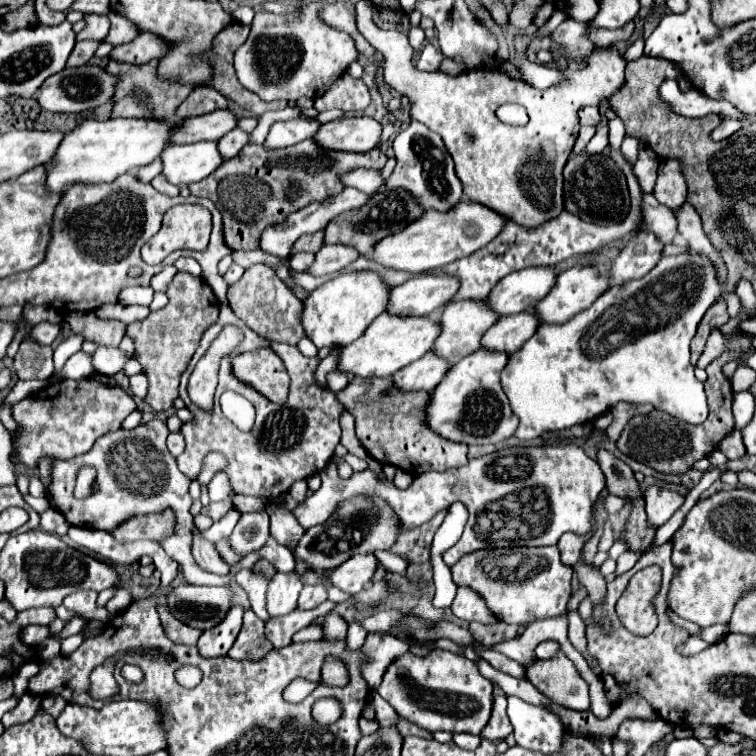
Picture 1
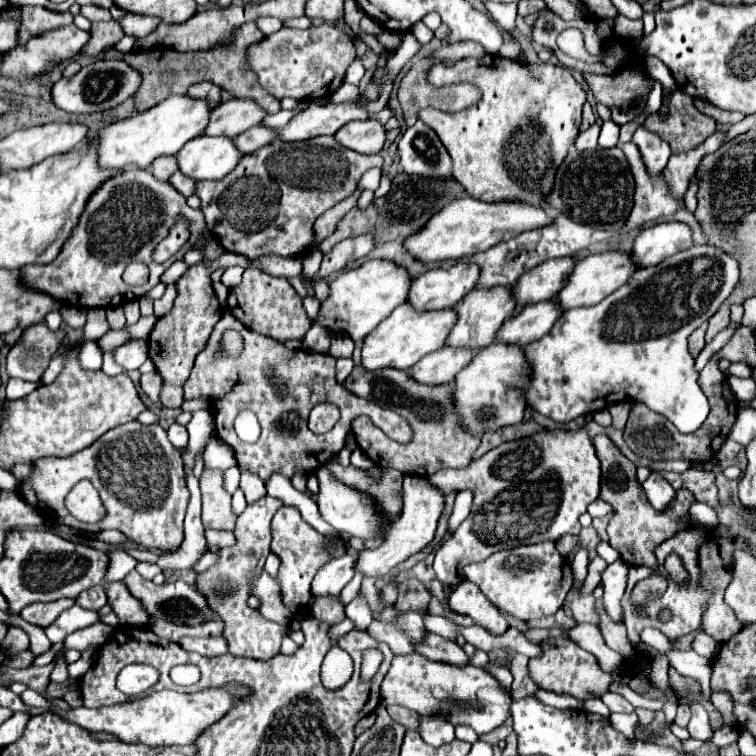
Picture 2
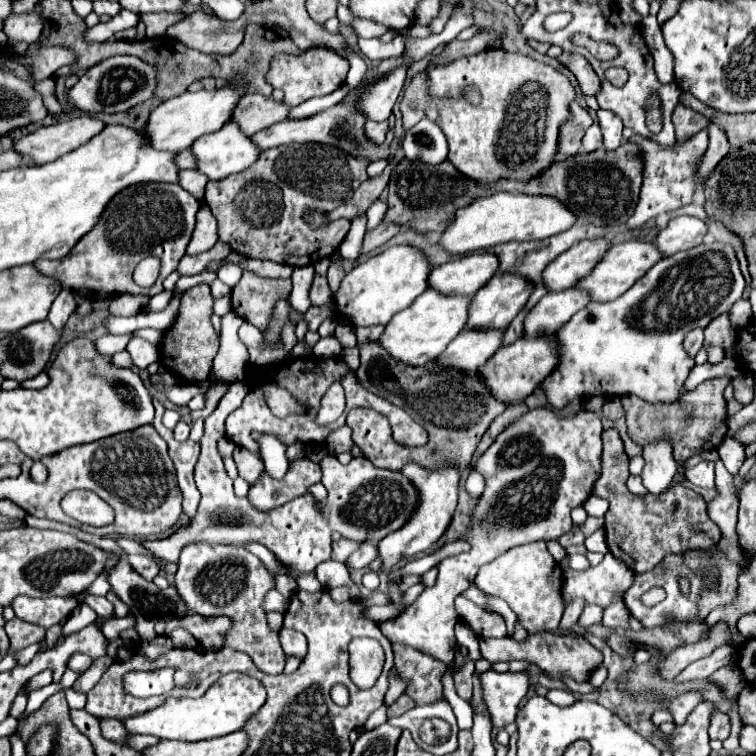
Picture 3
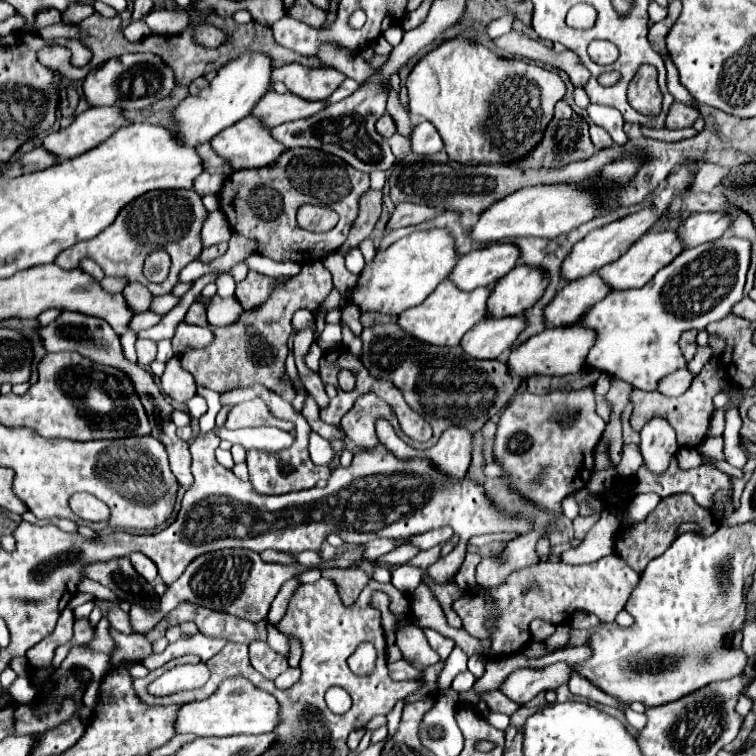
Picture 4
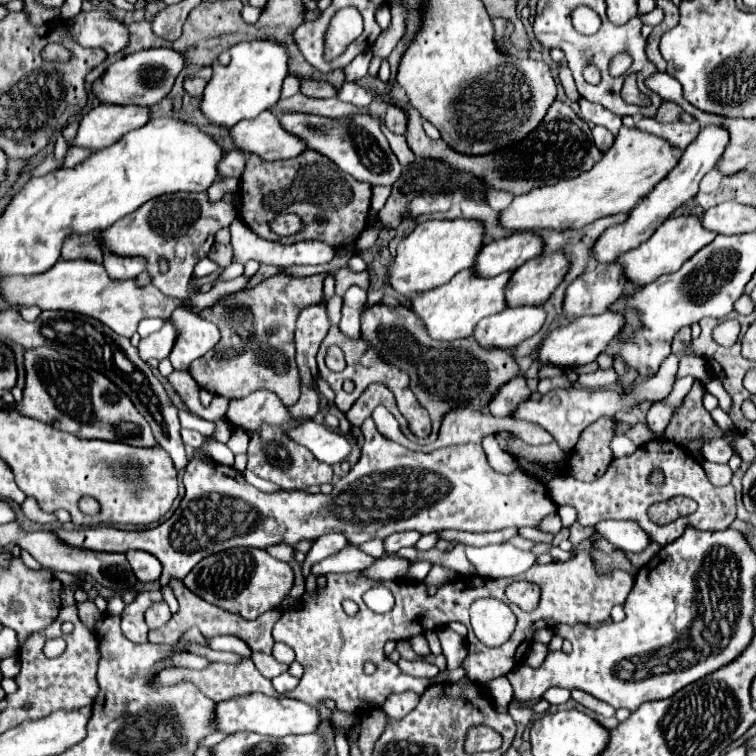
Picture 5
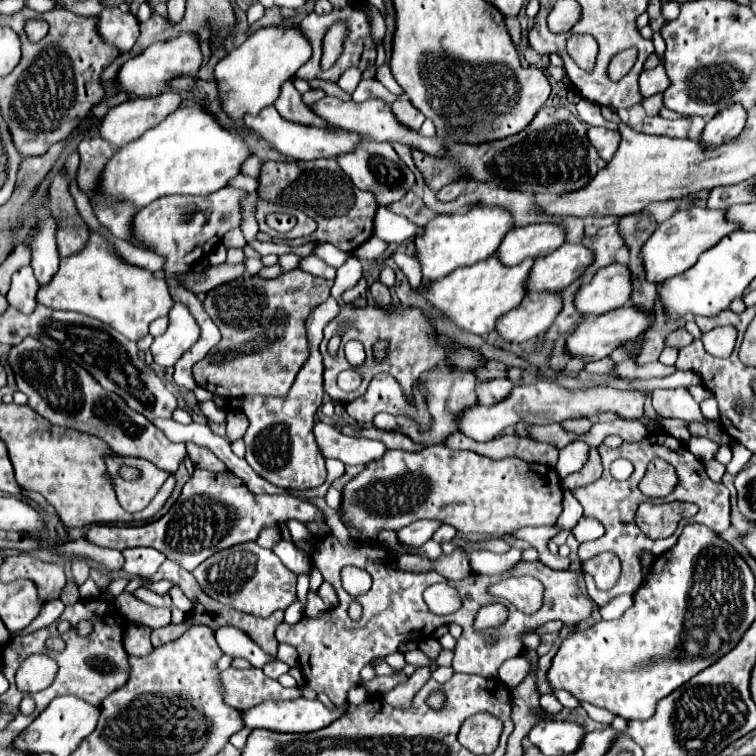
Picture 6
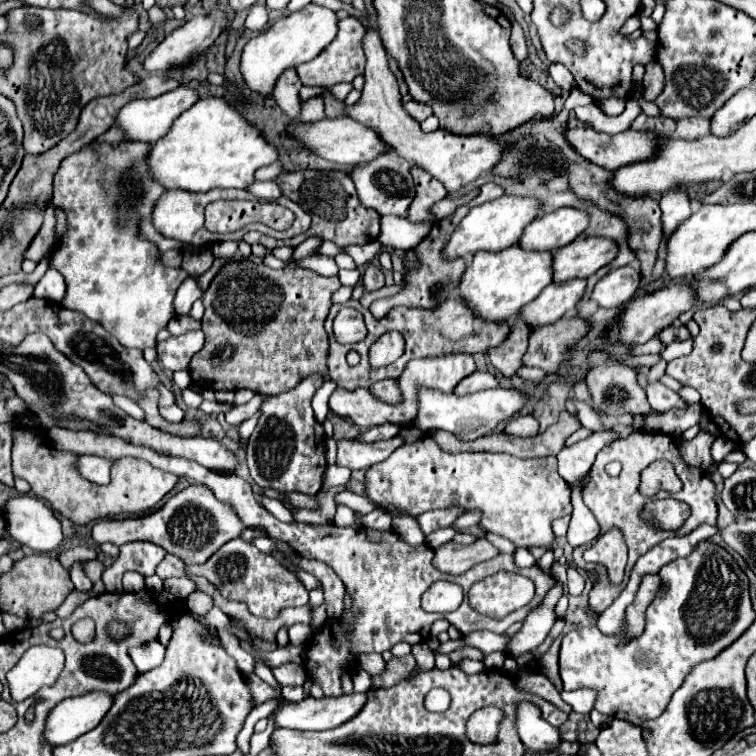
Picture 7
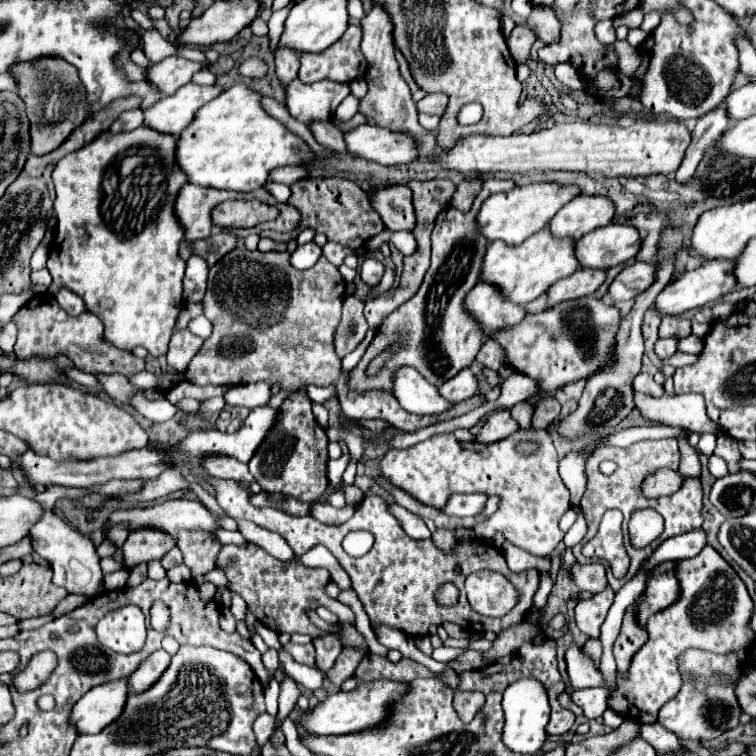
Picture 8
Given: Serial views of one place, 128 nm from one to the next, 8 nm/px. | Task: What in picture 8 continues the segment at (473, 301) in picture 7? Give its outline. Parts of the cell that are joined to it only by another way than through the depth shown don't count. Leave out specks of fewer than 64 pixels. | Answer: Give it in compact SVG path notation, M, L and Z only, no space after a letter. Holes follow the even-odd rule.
M548 228L536 232L528 240L518 246L504 244L502 240L494 240L488 246L484 256L482 280L496 284L506 298L516 304L528 304L544 294L554 282L570 276L580 268L576 258L576 240L574 238L556 238Z

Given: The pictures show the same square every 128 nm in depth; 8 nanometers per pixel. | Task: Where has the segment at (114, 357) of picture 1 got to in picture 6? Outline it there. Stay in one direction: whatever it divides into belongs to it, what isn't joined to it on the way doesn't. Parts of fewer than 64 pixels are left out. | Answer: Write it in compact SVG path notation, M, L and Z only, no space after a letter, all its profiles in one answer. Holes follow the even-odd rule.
M174 302L170 310L170 326L168 330L154 338L150 352L154 362L160 366L174 366L182 354L200 338L200 326L190 314L188 306L182 302Z

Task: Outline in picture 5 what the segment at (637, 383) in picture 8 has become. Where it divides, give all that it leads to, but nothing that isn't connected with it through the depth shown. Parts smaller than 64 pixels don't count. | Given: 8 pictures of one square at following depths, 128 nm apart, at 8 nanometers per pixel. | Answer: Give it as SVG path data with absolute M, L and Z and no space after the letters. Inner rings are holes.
M692 376L676 380L672 392L664 400L654 402L650 406L650 410L648 410L648 426L654 432L654 436L664 436L664 428L668 426L670 418L674 416L674 412L682 406L682 400L690 392L692 384L694 384Z

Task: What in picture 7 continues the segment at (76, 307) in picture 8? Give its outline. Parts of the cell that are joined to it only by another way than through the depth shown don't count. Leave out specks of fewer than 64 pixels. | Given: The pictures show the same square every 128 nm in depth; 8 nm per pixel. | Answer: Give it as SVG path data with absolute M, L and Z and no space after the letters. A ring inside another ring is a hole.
M48 268L44 278L36 284L34 296L36 298L46 298L46 300L52 300L52 302L62 302L64 296L66 296L66 282L60 276L60 272Z

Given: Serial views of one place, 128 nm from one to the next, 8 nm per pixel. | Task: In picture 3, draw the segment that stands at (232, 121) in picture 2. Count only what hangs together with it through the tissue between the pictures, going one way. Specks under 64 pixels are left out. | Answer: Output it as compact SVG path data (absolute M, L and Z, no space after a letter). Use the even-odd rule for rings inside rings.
M248 94L236 108L232 120L236 120L244 134L254 136L256 132L282 122L290 114L290 106L286 102L276 102L272 96L266 98L262 94Z

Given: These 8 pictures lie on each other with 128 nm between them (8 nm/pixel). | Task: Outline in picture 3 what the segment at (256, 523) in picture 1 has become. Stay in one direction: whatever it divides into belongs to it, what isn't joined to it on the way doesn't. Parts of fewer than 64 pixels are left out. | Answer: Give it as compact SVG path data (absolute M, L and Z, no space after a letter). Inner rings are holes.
M298 458L290 462L288 472L282 480L270 478L264 470L260 478L250 486L248 500L252 500L252 504L256 504L256 508L260 510L276 508L296 496L302 496L312 484L320 482L320 478L322 478L322 472L316 462L308 458ZM190 544L180 554L174 586L190 612L232 618L234 628L226 638L226 646L246 652L266 674L280 674L284 670L286 654L282 652L278 634L268 628L266 612L262 608L266 594L274 588L274 578L260 558L250 556L246 550L224 550L224 546L218 544Z

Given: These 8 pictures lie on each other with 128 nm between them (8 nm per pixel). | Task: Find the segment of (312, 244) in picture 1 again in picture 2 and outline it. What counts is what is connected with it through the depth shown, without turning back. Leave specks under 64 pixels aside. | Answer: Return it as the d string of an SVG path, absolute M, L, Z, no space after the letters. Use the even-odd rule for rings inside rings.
M356 190L352 196L348 196L346 200L342 200L340 204L336 204L334 208L330 208L328 212L324 212L324 214L316 220L316 238L318 238L318 242L320 242L322 238L330 236L330 234L336 230L338 222L344 218L344 214L350 212L350 210L356 206L360 194L362 194L362 190Z

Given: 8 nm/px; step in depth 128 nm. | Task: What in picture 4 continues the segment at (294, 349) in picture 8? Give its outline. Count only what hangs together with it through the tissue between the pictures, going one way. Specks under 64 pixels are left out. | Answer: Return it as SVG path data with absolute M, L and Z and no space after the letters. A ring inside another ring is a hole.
M322 262L304 264L302 272L288 282L276 284L270 298L262 306L244 310L244 324L240 320L228 328L212 328L214 342L210 348L200 348L198 352L186 352L180 362L188 370L198 386L216 390L218 394L234 388L248 388L252 384L262 384L276 392L284 400L292 402L296 390L292 384L284 382L284 362L288 356L288 338L292 334L292 314L300 308L316 310L332 290L332 276ZM242 338L242 344L240 344Z

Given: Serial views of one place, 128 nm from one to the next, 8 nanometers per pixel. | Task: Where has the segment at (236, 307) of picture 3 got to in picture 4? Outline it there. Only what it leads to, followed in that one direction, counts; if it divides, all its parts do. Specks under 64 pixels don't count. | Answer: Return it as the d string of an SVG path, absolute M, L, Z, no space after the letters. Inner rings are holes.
M250 270L248 278L236 284L236 298L240 300L242 308L248 310L248 308L252 308L256 304L262 304L270 296L274 284L282 282L282 280L284 278L268 278L264 274L260 274L260 272Z

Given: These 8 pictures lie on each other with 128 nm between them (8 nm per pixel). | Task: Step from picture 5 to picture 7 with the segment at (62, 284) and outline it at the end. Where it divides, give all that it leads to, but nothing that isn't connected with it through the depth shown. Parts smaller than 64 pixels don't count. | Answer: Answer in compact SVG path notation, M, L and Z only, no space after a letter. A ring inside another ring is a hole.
M126 140L126 142L120 142L118 146L110 146L110 144L98 144L98 146L86 146L82 148L80 152L74 152L70 154L68 158L62 160L56 176L54 176L54 206L64 210L66 214L66 230L54 250L54 256L52 258L50 268L54 268L59 271L66 284L68 284L68 292L66 292L66 300L62 300L62 306L64 308L70 308L70 310L76 310L76 312L82 312L84 316L100 322L112 336L116 336L120 340L122 346L126 348L138 348L138 350L144 350L144 348L156 348L156 334L170 322L170 318L176 316L174 312L174 296L176 296L176 290L178 286L186 280L188 272L182 270L182 268L166 268L160 260L160 250L156 248L154 242L146 240L142 234L140 234L140 222L142 218L150 218L152 216L152 210L158 202L158 198L164 194L164 186L160 182L156 182L152 176L150 176L150 170L148 170L148 152L150 152L150 144L142 144L142 142L134 142L134 140Z

